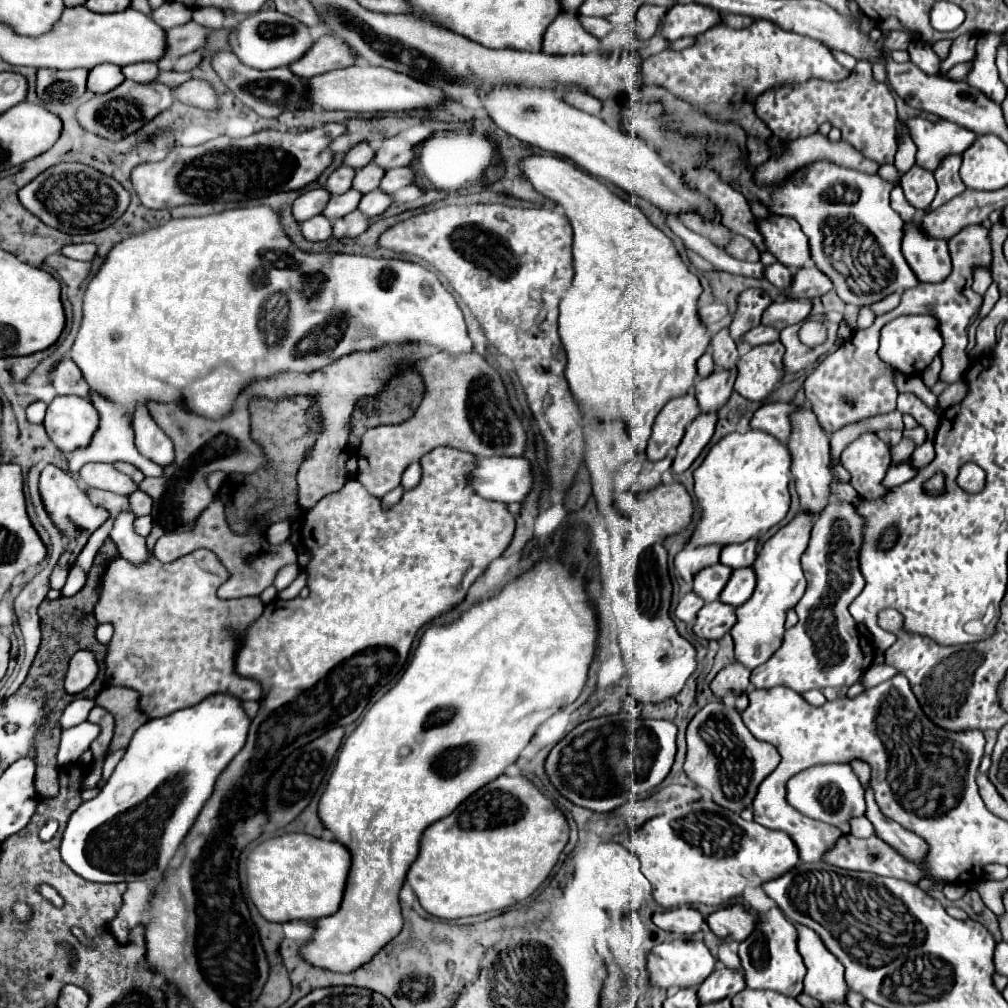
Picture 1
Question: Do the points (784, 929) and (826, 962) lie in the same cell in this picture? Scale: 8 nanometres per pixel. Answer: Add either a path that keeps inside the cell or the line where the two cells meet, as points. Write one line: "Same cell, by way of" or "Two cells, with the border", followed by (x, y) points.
Two cells, with the border (796, 924), (796, 929), (798, 930), (798, 951), (800, 951), (804, 965), (807, 967), (807, 973), (803, 982), (803, 992)

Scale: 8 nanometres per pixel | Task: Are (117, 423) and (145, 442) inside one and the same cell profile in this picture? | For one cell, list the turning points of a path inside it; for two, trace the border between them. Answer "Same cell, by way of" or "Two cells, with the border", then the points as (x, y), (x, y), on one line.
Two cells, with the border (132, 424), (135, 433), (136, 449), (138, 449), (138, 451), (144, 457), (147, 457), (147, 460), (154, 461), (155, 464), (161, 465), (163, 468)

